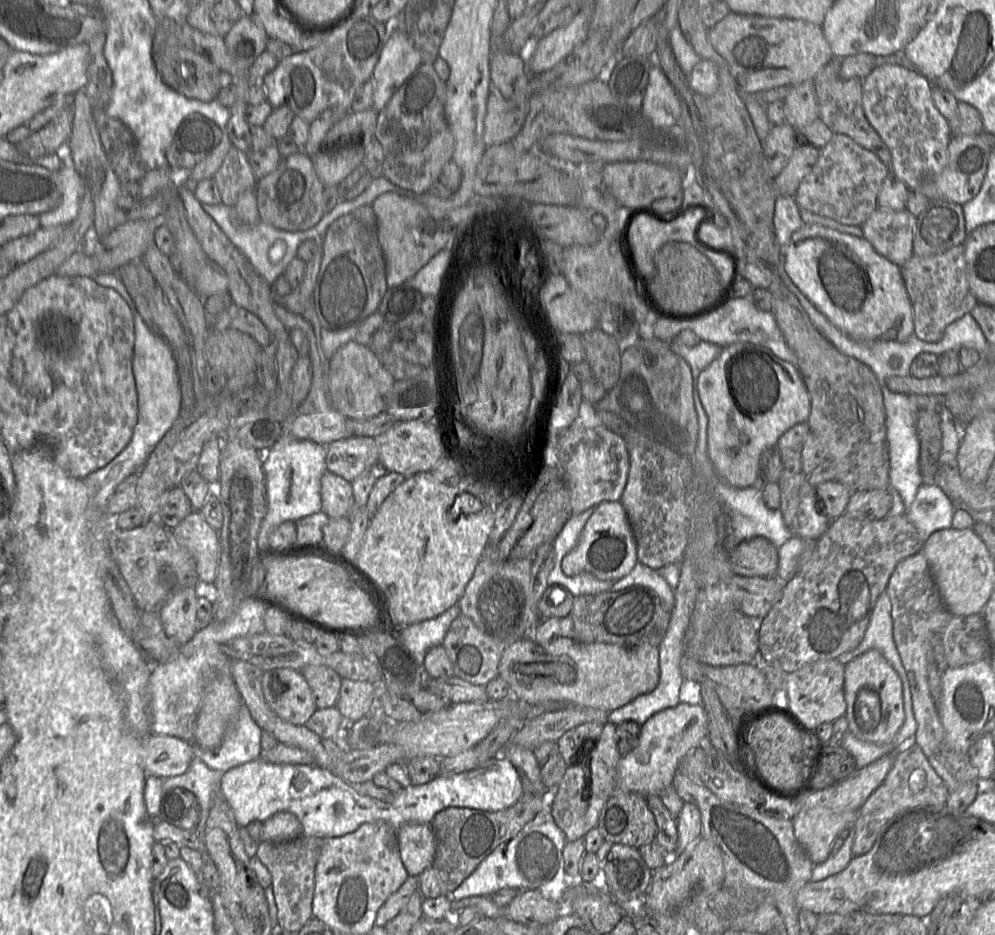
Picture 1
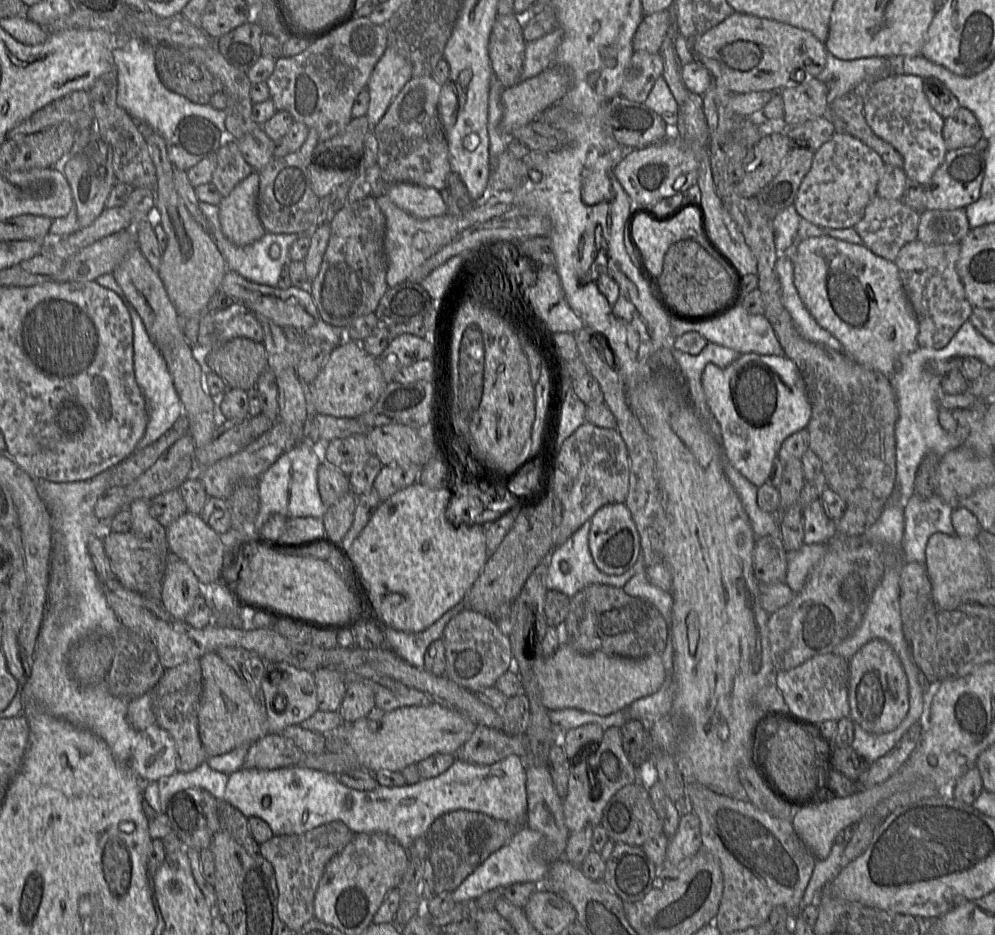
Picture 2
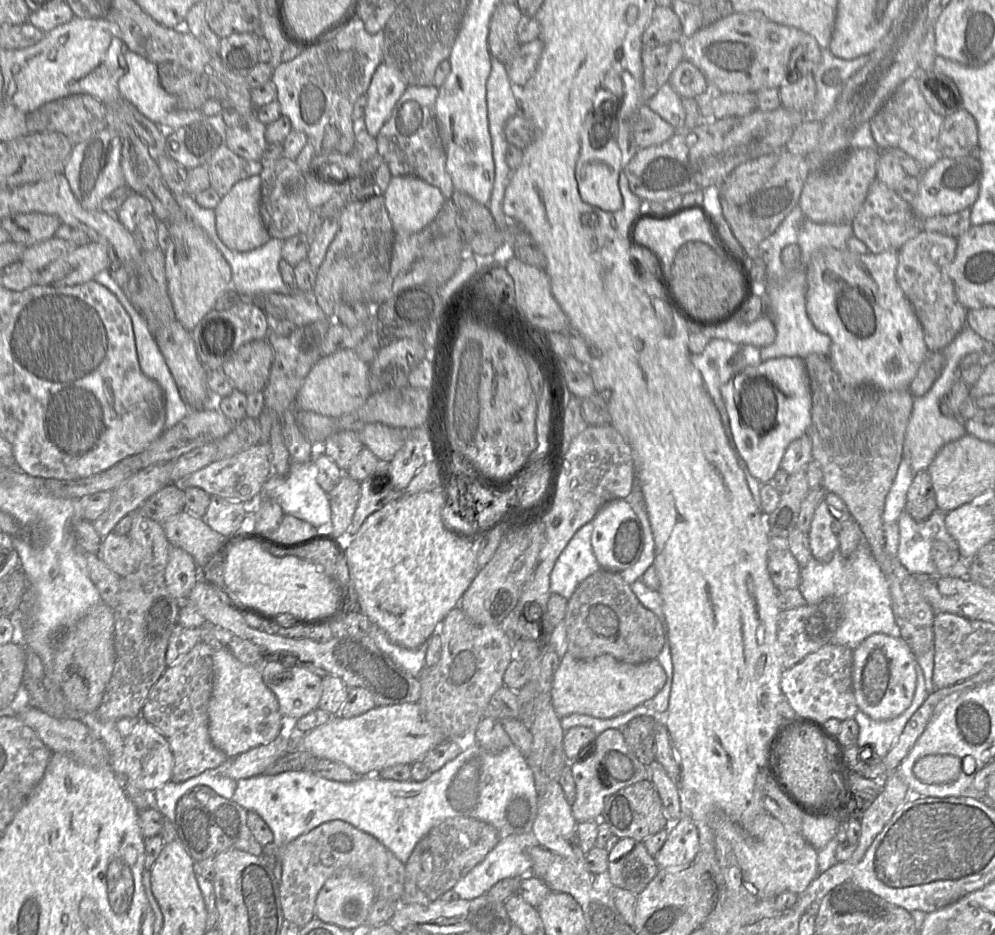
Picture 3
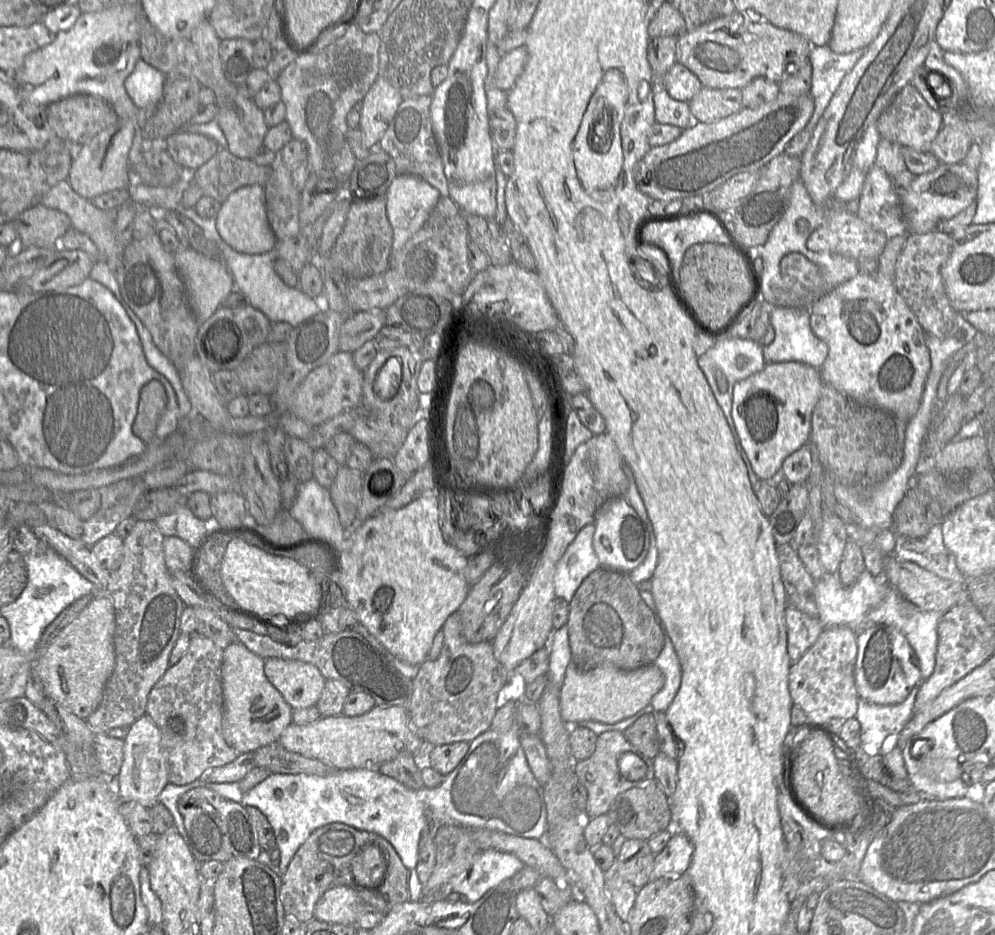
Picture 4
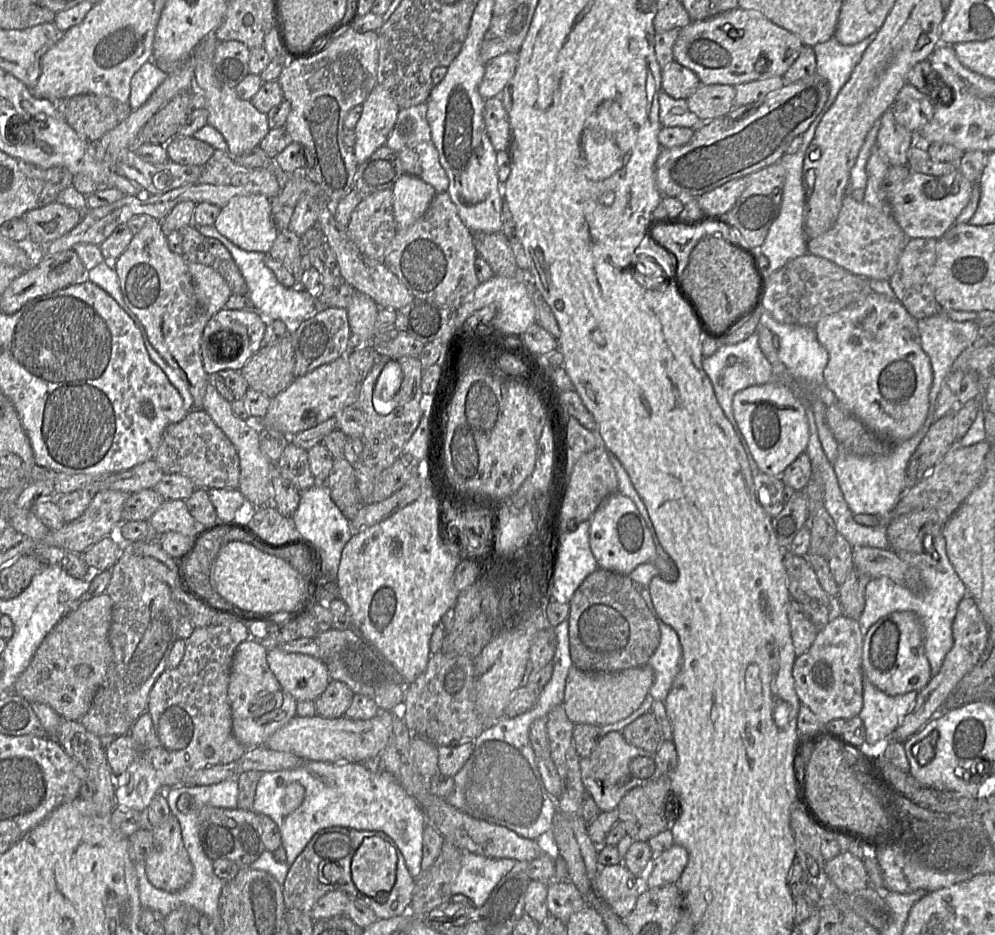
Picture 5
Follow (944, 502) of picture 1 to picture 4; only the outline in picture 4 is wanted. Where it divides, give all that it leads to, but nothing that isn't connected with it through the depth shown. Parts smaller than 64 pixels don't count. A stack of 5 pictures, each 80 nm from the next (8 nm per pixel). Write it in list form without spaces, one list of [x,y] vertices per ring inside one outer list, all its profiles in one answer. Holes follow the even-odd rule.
[[[941,524],[934,525],[922,538],[896,535],[893,554],[901,561],[912,562],[936,576],[965,584],[954,555],[944,544]]]

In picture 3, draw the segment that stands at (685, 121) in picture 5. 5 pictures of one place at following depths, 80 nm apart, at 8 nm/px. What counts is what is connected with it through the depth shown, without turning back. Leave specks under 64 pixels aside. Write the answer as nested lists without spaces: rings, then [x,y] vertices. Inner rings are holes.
[[[669,82],[646,103],[655,113],[670,123],[676,130],[685,127],[686,113],[680,97]]]

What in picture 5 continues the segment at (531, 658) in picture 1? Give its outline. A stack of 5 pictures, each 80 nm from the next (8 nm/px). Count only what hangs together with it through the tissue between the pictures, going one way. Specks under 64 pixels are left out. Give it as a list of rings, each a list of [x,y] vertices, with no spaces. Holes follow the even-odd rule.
[[[572,665],[569,669],[562,706],[574,724],[602,726],[616,723],[636,711],[653,684],[654,672],[648,665],[615,673],[585,673]]]

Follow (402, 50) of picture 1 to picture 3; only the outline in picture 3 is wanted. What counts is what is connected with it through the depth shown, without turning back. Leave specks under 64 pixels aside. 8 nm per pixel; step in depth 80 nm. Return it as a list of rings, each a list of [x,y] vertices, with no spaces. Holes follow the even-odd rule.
[[[384,62],[378,65],[365,94],[364,126],[372,137],[377,137],[407,87],[398,70]]]

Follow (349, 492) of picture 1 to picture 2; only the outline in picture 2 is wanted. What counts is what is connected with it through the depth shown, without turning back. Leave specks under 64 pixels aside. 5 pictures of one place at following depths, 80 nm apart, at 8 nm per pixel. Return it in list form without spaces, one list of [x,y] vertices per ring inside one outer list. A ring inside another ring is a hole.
[[[324,460],[318,468],[317,479],[320,496],[326,507],[334,505],[343,495],[350,492],[348,476]]]

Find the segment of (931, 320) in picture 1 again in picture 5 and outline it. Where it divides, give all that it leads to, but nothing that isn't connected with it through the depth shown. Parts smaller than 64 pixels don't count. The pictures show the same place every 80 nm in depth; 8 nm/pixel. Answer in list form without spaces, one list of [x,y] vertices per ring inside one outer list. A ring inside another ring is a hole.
[[[933,238],[908,239],[899,257],[896,270],[889,279],[896,298],[916,320],[929,318],[943,311],[929,285],[929,275],[936,262],[936,244],[937,239]]]

